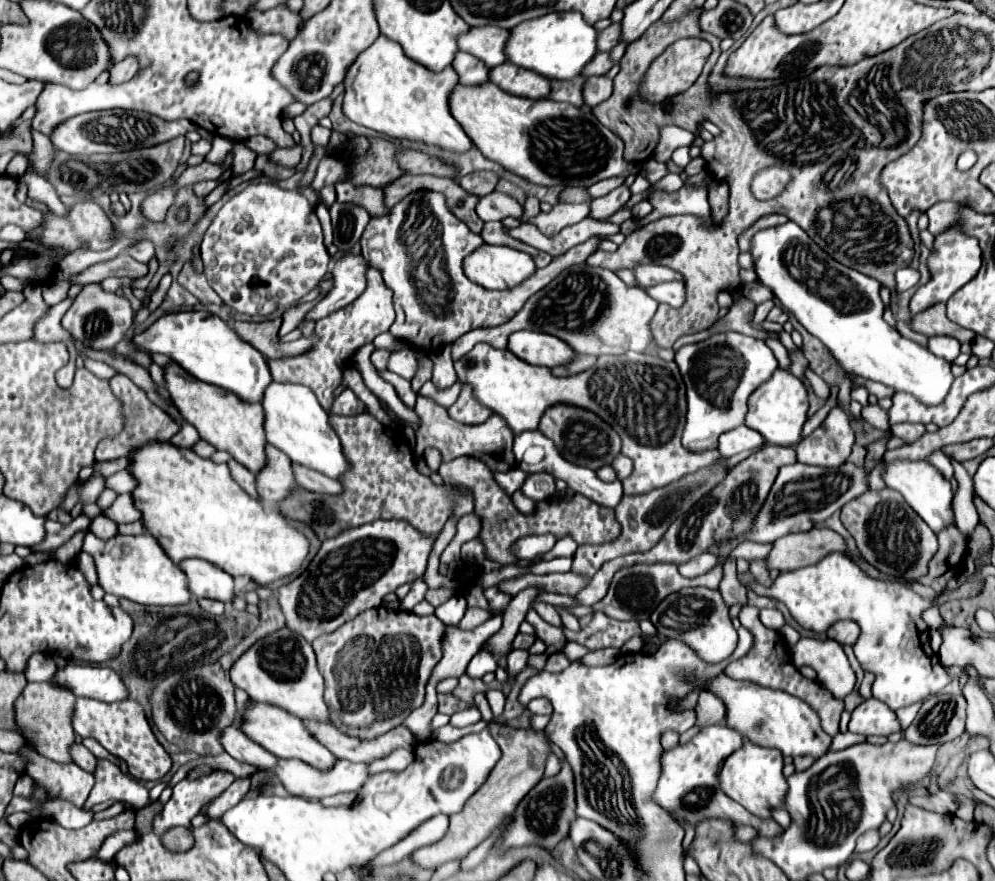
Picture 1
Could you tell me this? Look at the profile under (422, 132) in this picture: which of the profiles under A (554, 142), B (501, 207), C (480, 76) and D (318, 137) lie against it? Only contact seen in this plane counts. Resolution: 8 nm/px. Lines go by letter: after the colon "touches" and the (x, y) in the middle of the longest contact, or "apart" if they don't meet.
A: touches (456, 119)
B: apart
C: touches (456, 73)
D: apart

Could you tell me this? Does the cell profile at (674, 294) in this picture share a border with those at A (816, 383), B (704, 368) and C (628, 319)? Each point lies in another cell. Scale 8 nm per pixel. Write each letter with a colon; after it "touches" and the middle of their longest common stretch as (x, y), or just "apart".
A: apart
B: apart
C: touches (651, 297)

